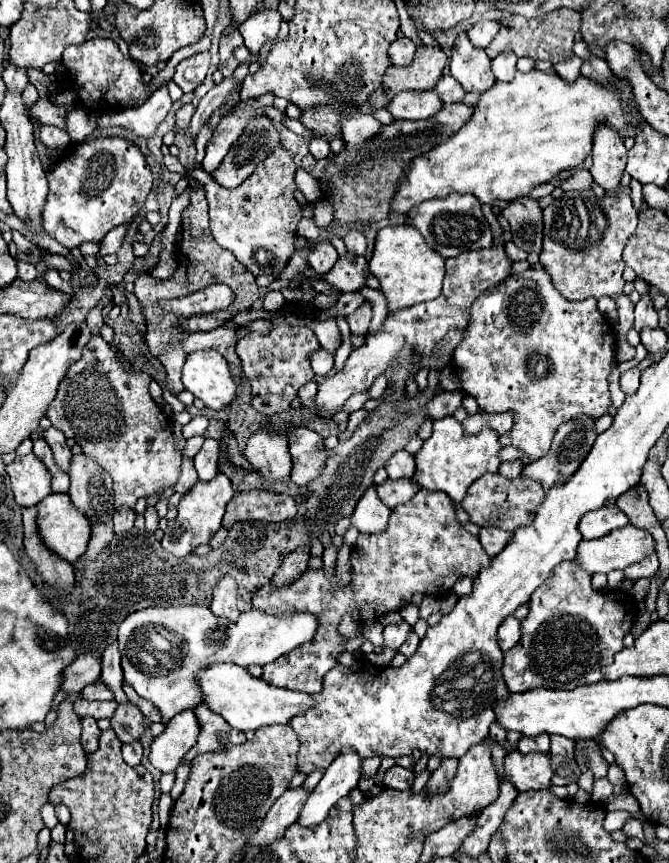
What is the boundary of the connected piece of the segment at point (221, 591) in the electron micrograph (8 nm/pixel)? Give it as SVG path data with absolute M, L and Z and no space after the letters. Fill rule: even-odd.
M223 577L217 587L213 589L213 601L211 601L213 615L221 619L229 619L229 623L235 623L239 619L237 609L237 583L233 577Z

